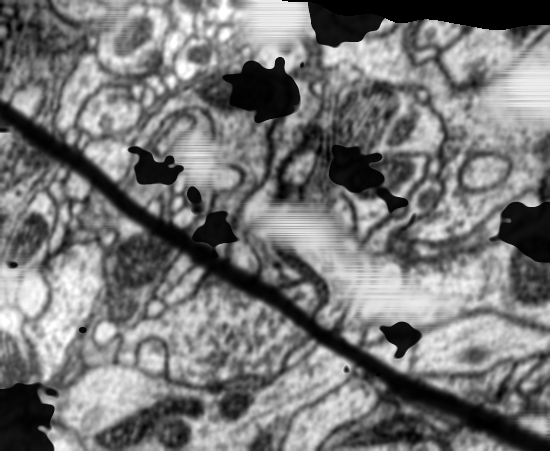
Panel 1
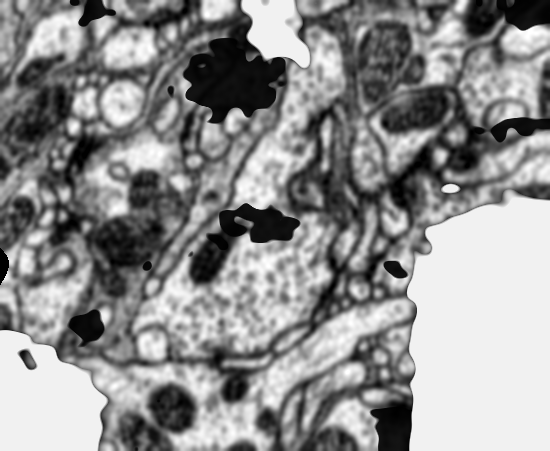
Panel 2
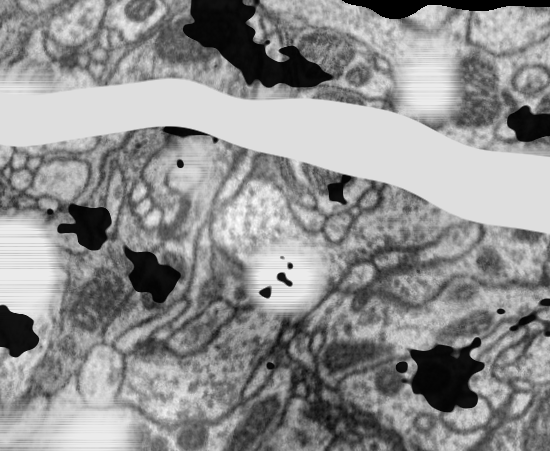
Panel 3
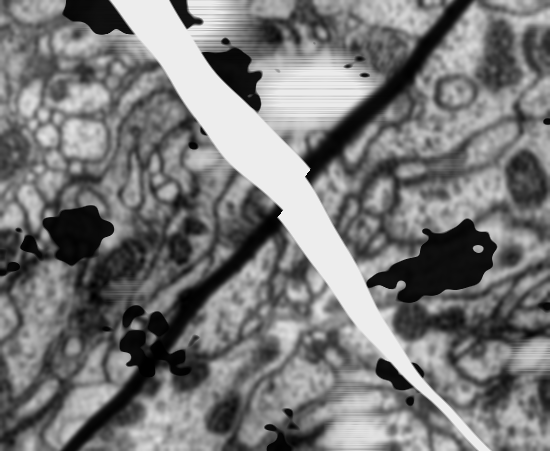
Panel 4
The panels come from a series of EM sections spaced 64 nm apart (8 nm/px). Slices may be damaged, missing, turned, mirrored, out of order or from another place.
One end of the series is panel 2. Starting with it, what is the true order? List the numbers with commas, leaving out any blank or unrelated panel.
2, 1, 4, 3

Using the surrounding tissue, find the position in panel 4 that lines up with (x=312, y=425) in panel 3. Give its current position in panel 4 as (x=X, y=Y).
(x=314, y=369)

